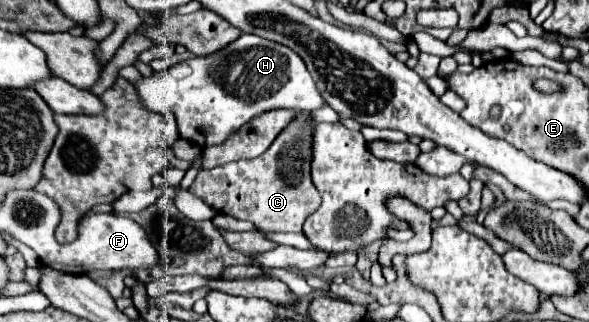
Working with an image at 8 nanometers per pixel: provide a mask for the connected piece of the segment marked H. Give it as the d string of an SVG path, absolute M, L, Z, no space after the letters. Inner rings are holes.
M242 34L234 44L222 48L222 52L214 52L214 56L190 58L188 66L190 74L184 78L174 78L168 70L154 72L150 78L142 78L136 90L146 108L174 114L180 136L202 148L226 140L240 124L264 110L292 108L312 112L324 104L304 60L294 50L254 34ZM238 60L244 62L244 68L240 74L232 74L232 64Z

